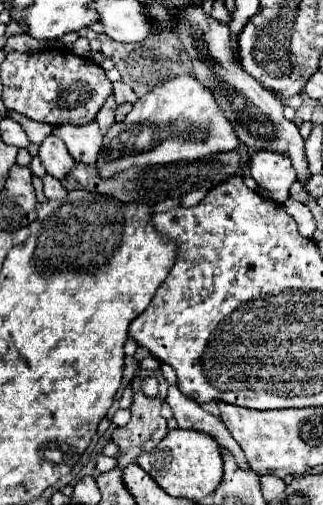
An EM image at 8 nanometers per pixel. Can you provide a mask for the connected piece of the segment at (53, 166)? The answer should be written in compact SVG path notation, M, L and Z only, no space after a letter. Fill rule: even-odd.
M54 134L44 138L44 142L40 144L38 156L40 156L46 172L58 180L64 178L68 174L68 170L74 166L74 158L70 158L70 152L66 150L64 142Z

